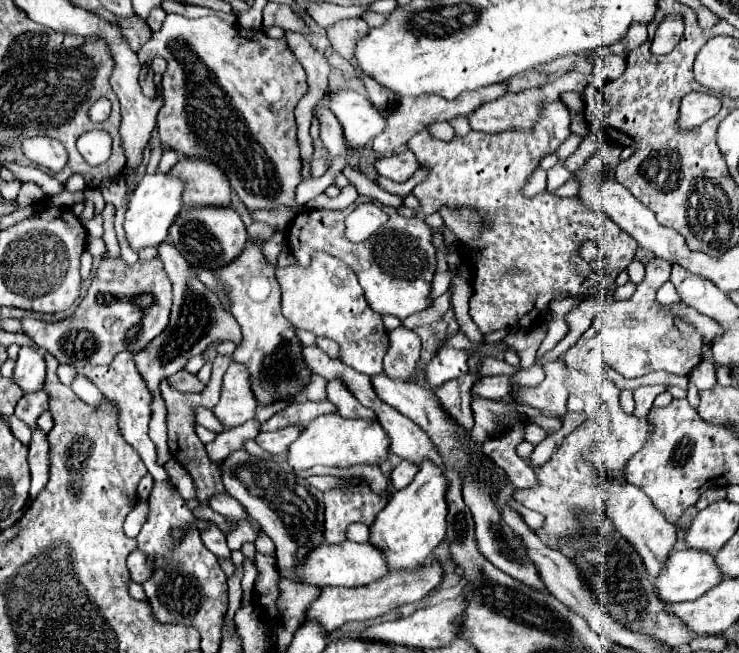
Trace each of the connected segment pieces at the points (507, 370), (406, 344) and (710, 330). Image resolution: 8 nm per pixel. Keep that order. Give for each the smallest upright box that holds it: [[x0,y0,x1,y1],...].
[[481,357,519,377],[383,326,421,380],[667,304,719,344]]

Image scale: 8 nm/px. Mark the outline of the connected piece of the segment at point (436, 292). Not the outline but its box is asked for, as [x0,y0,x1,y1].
[430,269,455,300]

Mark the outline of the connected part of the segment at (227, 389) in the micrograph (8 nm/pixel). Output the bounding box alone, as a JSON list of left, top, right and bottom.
[213,361,257,430]

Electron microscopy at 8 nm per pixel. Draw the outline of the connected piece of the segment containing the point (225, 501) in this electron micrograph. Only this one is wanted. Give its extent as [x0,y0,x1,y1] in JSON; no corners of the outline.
[209,494,247,520]

